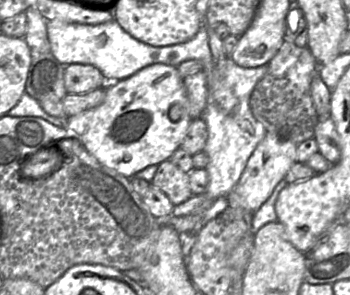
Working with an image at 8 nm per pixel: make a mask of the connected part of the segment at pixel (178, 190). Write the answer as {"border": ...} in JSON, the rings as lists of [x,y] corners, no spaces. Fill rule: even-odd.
{"border":[[[170,159],[157,165],[150,184],[163,192],[174,206],[185,202],[192,196],[189,172],[182,171]]]}

